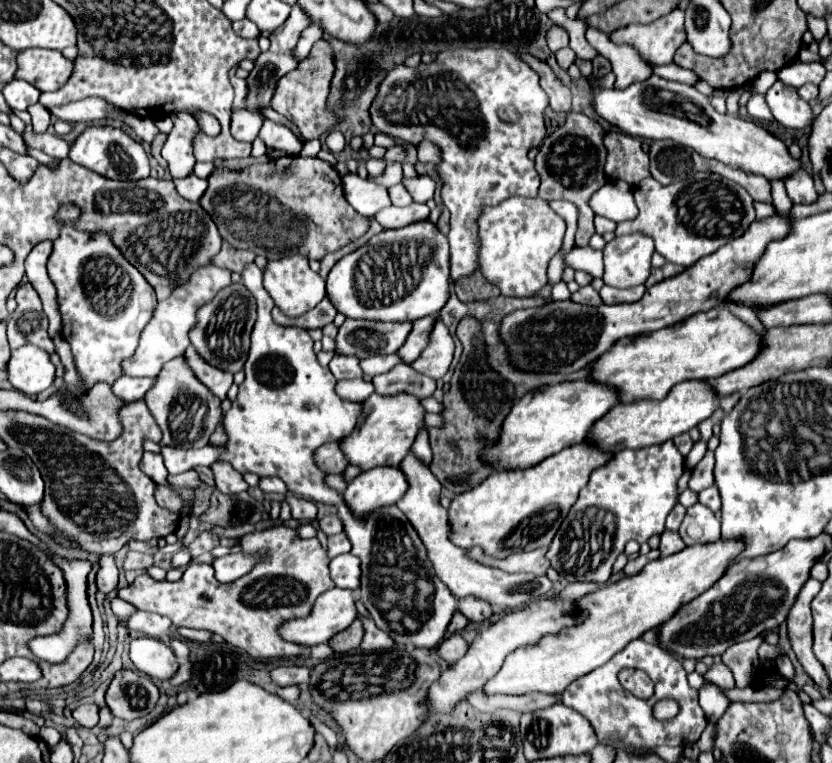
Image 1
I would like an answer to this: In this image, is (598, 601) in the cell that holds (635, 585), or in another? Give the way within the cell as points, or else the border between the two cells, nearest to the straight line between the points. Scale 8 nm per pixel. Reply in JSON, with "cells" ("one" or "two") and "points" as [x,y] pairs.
{"cells":"one","points":[[616,596]]}

